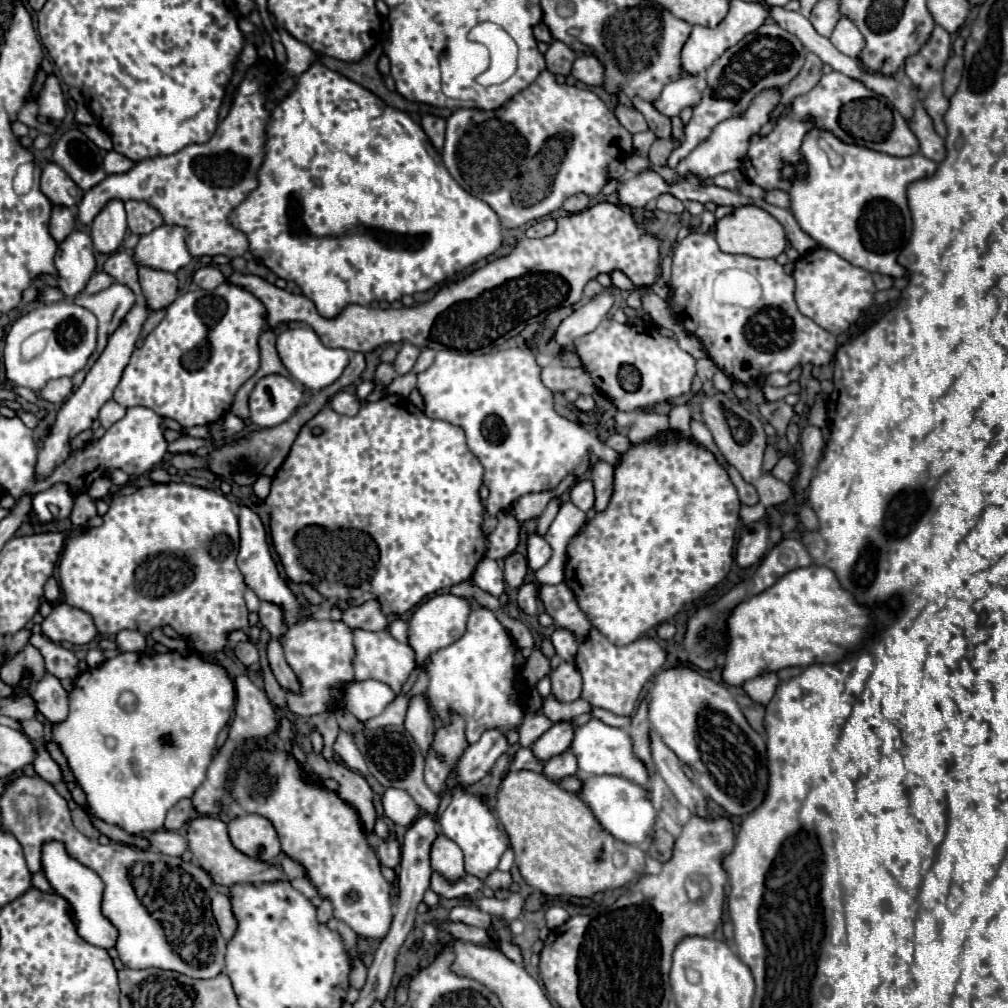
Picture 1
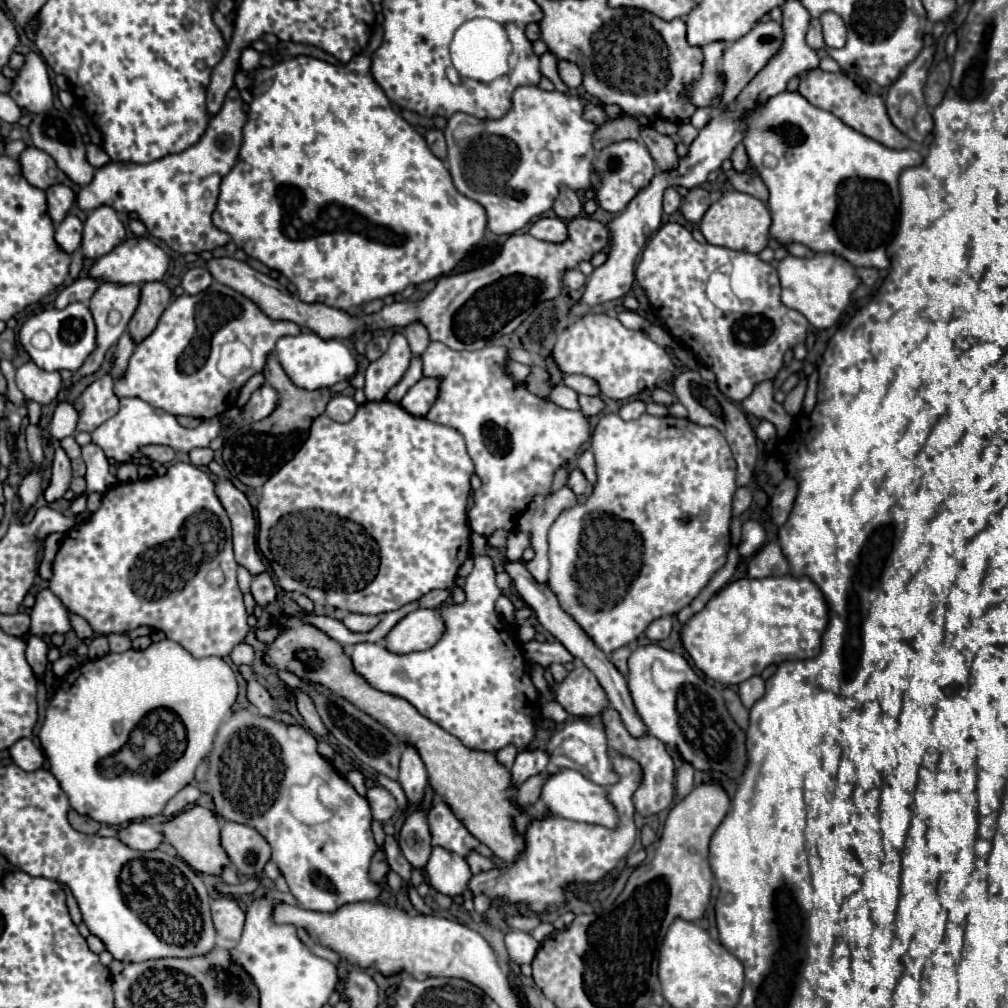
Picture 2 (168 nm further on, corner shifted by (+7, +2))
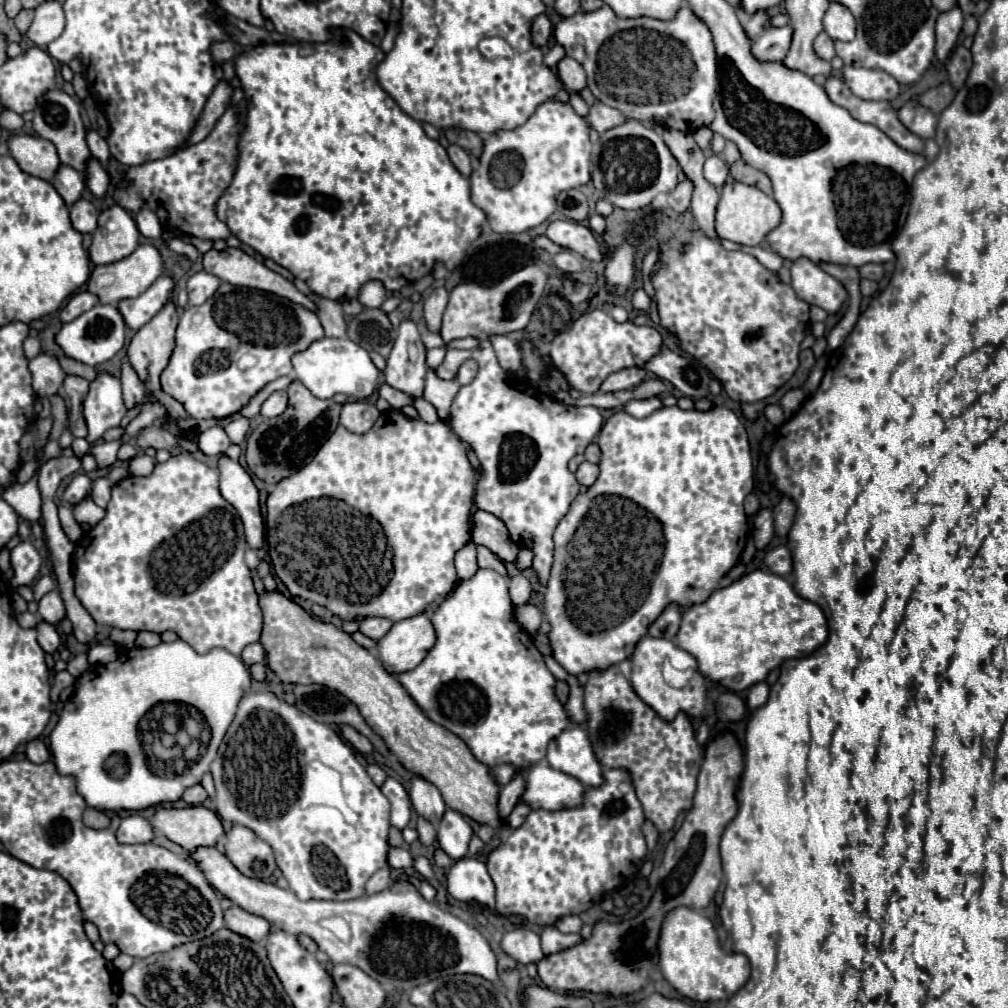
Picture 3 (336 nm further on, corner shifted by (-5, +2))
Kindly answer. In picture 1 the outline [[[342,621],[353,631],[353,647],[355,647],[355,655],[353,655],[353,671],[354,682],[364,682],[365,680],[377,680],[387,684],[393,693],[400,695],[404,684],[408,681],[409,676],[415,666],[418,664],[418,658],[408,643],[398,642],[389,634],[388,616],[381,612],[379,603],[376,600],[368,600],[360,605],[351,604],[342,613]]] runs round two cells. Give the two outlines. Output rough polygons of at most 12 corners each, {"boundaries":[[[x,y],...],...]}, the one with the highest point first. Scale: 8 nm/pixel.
{"boundaries":[[[376,600],[351,604],[342,621],[354,630],[388,630]],[[354,630],[354,682],[400,695],[418,664],[388,630]]]}

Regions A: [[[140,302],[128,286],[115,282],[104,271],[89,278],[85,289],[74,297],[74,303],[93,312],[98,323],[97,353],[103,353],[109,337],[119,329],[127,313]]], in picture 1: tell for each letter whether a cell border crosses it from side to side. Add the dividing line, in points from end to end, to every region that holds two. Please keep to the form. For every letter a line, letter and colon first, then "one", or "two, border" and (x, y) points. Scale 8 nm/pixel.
A: two, border (115, 282), (95, 293), (82, 293)

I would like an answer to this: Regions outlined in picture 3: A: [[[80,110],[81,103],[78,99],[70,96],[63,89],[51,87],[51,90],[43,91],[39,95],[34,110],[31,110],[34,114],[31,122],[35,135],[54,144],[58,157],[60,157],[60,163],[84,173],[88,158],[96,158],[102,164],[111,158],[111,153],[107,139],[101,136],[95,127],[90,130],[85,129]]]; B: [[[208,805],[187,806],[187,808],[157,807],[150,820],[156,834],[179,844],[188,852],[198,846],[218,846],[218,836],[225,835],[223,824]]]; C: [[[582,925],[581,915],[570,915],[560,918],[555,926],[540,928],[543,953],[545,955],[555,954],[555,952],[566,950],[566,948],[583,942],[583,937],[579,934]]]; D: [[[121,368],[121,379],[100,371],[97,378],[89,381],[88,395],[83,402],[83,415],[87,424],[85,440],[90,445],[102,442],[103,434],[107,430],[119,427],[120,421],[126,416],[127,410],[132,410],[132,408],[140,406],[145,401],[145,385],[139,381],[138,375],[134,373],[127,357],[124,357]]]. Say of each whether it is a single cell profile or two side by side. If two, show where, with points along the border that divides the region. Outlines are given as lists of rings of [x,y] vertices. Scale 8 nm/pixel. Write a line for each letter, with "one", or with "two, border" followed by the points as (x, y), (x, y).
A: two, border (86, 129), (85, 143), (91, 156)
B: one
C: two, border (554, 927), (564, 933), (578, 933)
D: two, border (121, 379), (122, 401), (127, 409)

